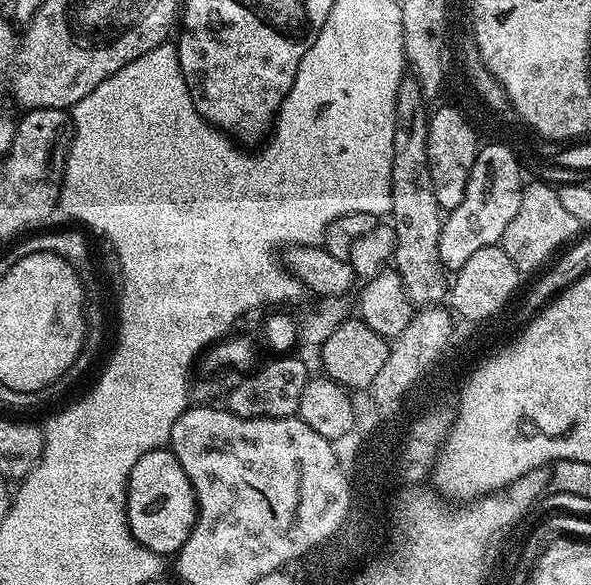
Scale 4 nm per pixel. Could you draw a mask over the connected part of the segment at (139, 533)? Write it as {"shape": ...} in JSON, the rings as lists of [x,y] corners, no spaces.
{"shape":[[[159,449],[144,453],[144,457],[132,465],[126,482],[126,524],[130,527],[130,536],[152,553],[174,557],[184,541],[188,541],[197,518],[194,490],[173,451]]]}

